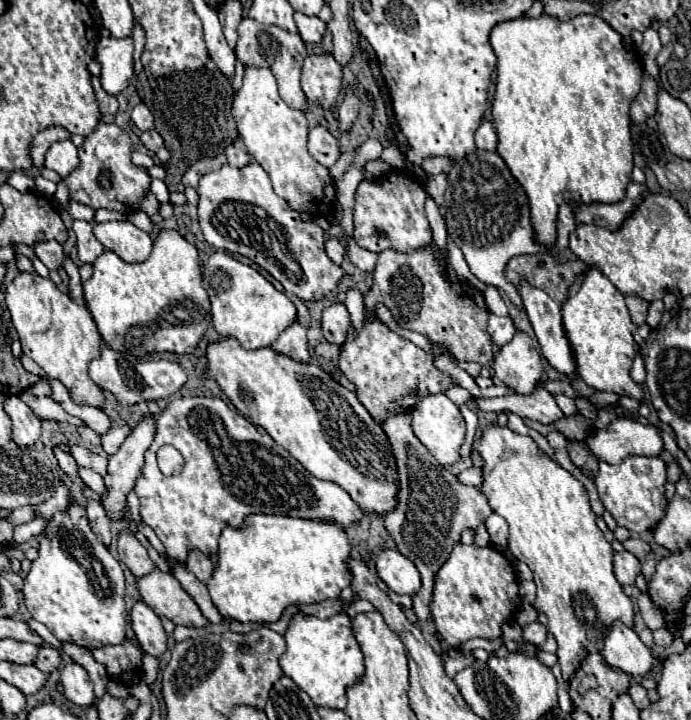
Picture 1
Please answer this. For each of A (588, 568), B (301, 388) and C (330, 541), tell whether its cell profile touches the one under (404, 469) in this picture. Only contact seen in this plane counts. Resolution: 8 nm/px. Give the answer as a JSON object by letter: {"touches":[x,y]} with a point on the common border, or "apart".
{"A":{"touches":[487,500]},"B":{"touches":[396,467]},"C":"apart"}

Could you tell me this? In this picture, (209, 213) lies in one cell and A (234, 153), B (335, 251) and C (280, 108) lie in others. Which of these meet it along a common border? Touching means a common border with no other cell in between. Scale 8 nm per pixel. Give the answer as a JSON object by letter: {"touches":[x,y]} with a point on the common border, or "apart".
{"A":{"touches":[238,167]},"B":{"touches":[329,257]},"C":{"touches":[273,187]}}

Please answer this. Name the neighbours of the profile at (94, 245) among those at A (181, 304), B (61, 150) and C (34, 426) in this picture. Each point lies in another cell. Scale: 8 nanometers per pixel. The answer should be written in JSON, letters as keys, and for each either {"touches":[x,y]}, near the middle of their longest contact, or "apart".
{"A":{"touches":[98,256]},"B":"apart","C":"apart"}

